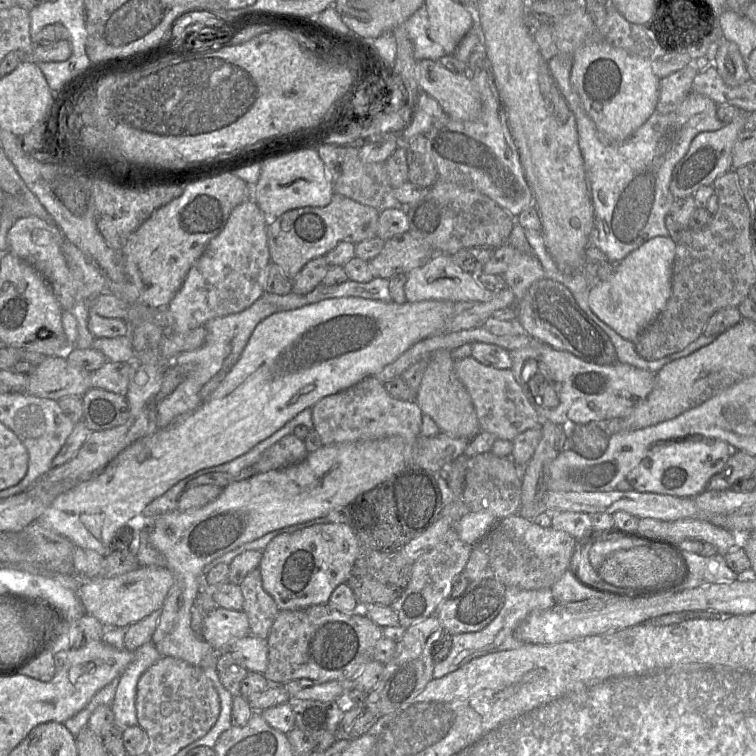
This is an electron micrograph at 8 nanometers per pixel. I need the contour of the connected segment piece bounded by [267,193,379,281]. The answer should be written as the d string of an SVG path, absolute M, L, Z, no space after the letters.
M336 193L327 206L288 210L276 219L268 220L267 239L271 262L279 266L284 275L293 281L310 260L325 256L339 243L357 244L375 237L378 219L379 209Z

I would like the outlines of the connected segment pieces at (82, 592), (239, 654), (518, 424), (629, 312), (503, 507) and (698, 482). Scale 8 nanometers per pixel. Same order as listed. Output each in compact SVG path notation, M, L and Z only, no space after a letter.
M138 566L125 574L81 581L75 591L87 614L106 627L128 627L161 609L173 583L171 570L164 566Z
M248 634L236 640L224 652L240 660L249 672L264 673L268 666L267 640Z
M470 356L455 361L454 371L472 399L481 431L490 432L502 440L512 441L527 429L540 425L541 419L537 411L517 383L511 369L495 369Z
M669 236L654 237L614 264L614 272L604 281L595 282L590 289L588 305L594 314L625 340L634 342L665 307L672 289L672 273L676 244Z
M491 451L477 454L466 459L466 475L461 499L470 511L486 511L493 514L498 520L518 513L521 506L521 479L517 476L517 465L510 457L499 457Z
M701 436L676 437L650 448L644 458L627 474L626 481L639 492L694 497L707 488L712 476L718 473L733 452L731 446L720 439Z

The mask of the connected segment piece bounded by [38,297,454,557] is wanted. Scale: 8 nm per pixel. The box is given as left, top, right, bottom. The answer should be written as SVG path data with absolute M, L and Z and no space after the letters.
M340 297L293 310L277 311L255 327L237 363L196 410L135 441L102 470L57 496L38 518L39 522L67 537L76 547L90 549L106 557L113 549L115 535L173 485L198 470L227 463L245 454L322 398L375 375L416 343L440 334L453 313L453 307L454 302L446 300L398 304L394 301Z

